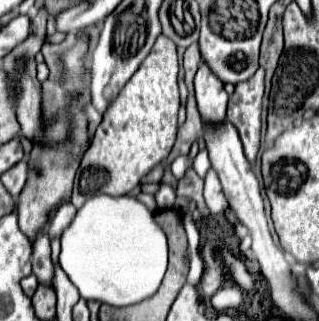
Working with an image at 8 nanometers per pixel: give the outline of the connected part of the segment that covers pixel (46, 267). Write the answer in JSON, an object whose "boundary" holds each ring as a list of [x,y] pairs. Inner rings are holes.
{"boundary":[[[41,231],[33,245],[33,273],[41,285],[53,285],[53,269],[49,237],[45,231]]]}

